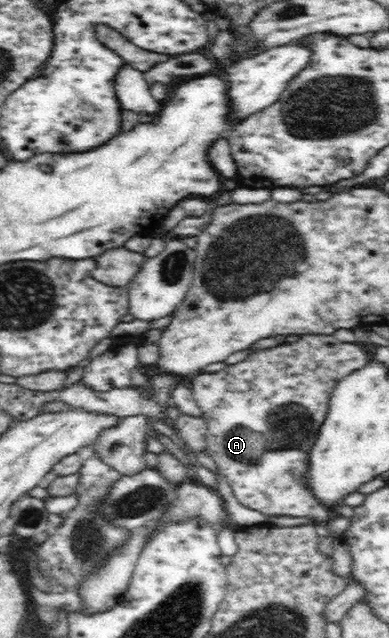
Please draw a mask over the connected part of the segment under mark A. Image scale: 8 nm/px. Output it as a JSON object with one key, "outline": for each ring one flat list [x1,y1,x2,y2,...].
{"outline":[[304,335,295,342,283,343,274,348,263,348,262,350,253,351,247,356,247,359,236,364,227,364,227,366,219,372,209,374,198,374,191,383,192,393,197,402,197,407,201,408,202,417,208,425,208,430,205,435,205,450,209,457,213,458,213,465,218,465,219,472,225,476,227,483,230,485,237,501,248,507,263,513,263,515,289,515,289,517,306,517,313,520,316,524,326,524,329,520,336,517,336,515,329,511,329,508,321,507,319,503,313,501,313,496,305,491,302,483,305,478,305,469,307,462,307,453,313,445,316,434,319,433,321,424,325,421,328,412,328,405,330,397,337,385,342,380,347,379,353,373,361,371,361,369,368,367,373,363,373,359,365,353,357,343,341,342,334,336,330,335]]}

